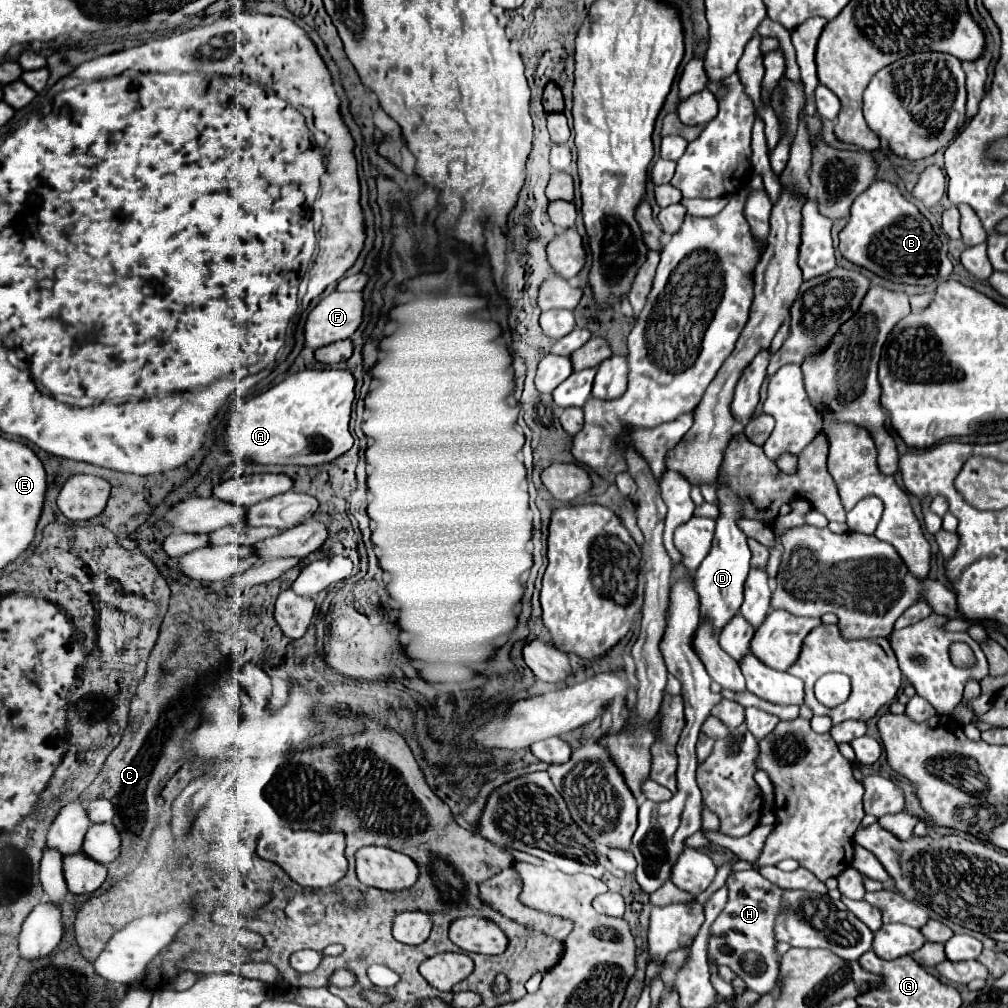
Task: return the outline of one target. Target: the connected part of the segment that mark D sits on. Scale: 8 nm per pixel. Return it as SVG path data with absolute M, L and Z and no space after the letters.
M721 488L717 492L717 496L719 496L719 502L721 502L721 506L719 506L721 516L717 520L713 546L711 546L707 558L699 564L699 568L695 570L695 576L693 576L693 588L697 592L699 610L701 610L699 618L701 618L701 622L705 622L705 620L711 622L713 634L719 634L723 630L723 626L735 614L739 614L739 608L743 604L743 582L747 578L749 558L751 558L747 538L735 524L735 520L739 518L741 500L735 498L735 494L729 488Z

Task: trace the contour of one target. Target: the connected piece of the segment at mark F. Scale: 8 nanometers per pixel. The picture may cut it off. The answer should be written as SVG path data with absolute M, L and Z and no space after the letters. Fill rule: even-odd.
M333 292L307 316L305 344L321 348L349 338L363 322L363 292Z

